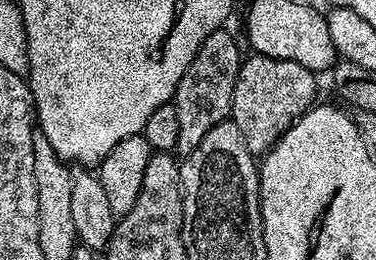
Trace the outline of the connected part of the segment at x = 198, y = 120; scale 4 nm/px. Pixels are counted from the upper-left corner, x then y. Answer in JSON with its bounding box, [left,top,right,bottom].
[174,30,242,157]

